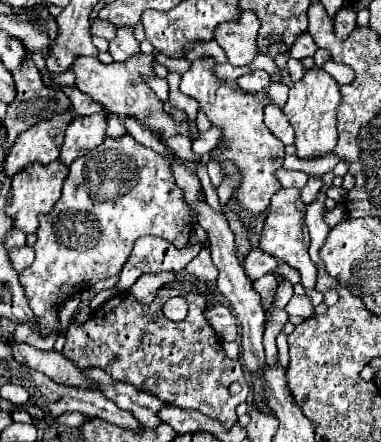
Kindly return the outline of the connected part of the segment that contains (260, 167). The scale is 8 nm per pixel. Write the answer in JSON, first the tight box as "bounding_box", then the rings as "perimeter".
{"bounding_box":[181,60,285,214],"perimeter":[[[195,60],[191,68],[181,76],[181,92],[187,96],[193,96],[199,102],[199,108],[207,114],[211,124],[219,126],[223,132],[223,138],[219,138],[219,144],[211,150],[211,158],[223,168],[225,162],[231,162],[237,166],[241,174],[239,186],[233,190],[233,200],[239,202],[245,210],[259,214],[269,208],[271,196],[281,188],[281,184],[275,180],[275,172],[283,166],[285,158],[285,146],[275,140],[275,136],[269,132],[269,128],[263,124],[263,104],[255,96],[243,92],[241,88],[231,88],[221,82],[213,72],[215,62]]]}

